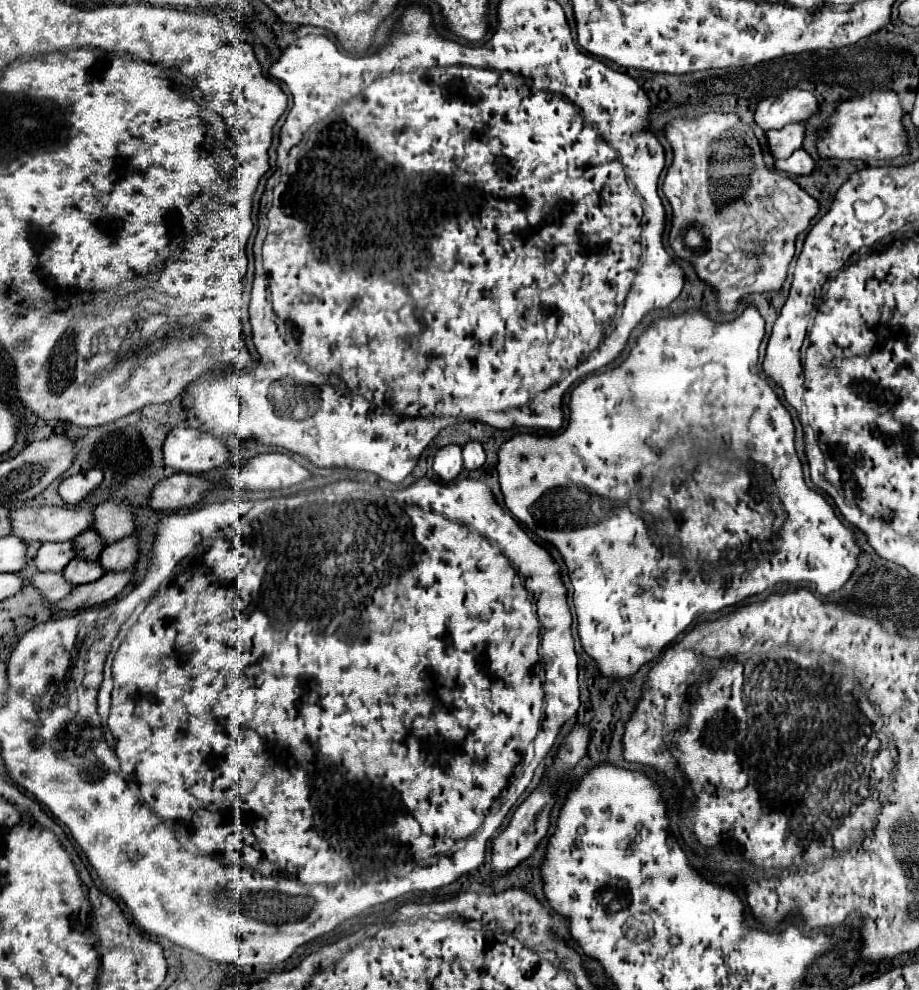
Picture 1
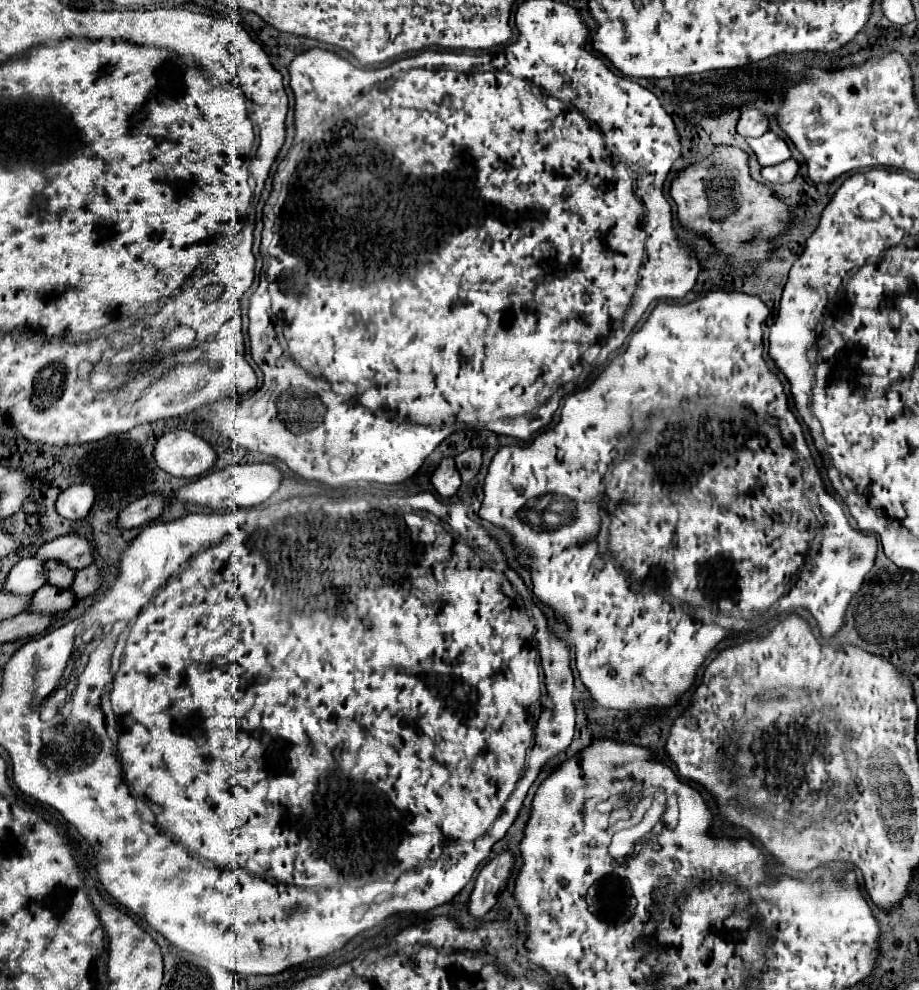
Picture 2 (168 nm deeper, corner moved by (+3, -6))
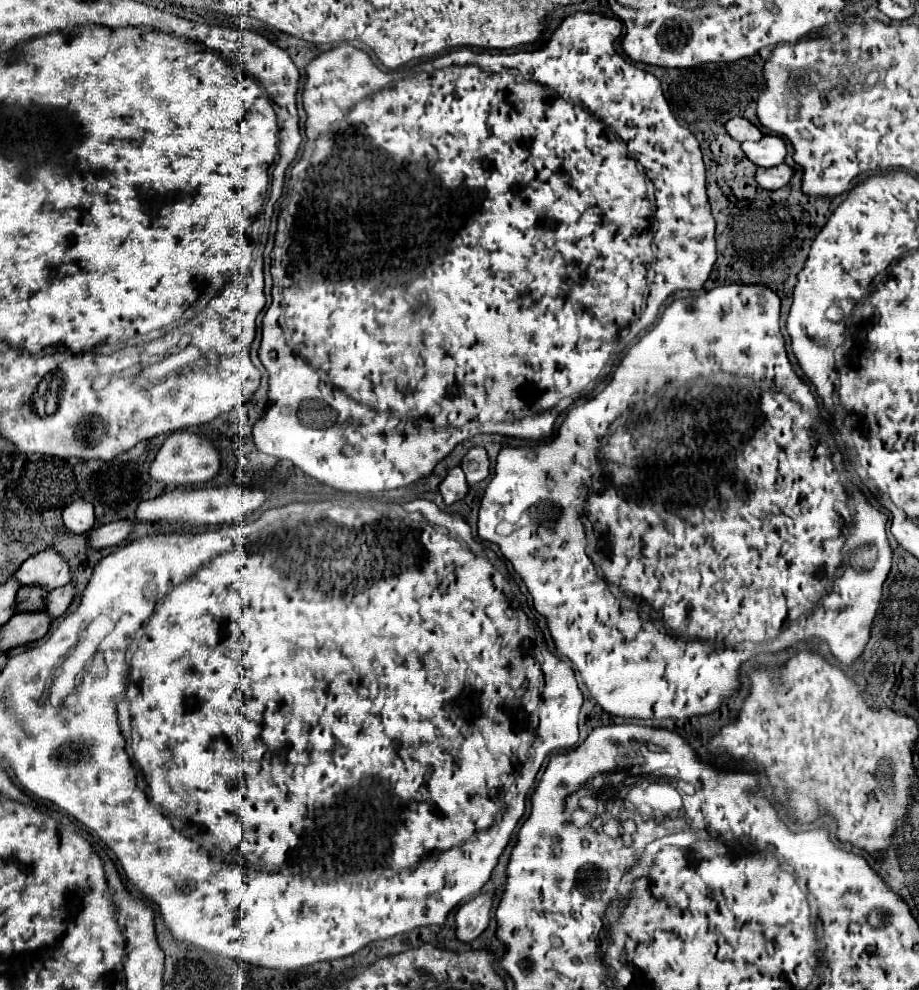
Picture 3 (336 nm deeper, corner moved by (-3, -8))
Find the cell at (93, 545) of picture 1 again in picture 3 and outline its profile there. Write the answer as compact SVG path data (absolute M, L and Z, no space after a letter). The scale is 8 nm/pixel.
M31 585L19 589L17 611L39 611L43 609L43 597L47 597L47 589L31 589Z

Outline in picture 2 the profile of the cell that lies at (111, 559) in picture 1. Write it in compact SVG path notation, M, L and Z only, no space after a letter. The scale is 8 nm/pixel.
M89 565L89 567L75 573L75 579L73 579L73 585L69 587L69 591L75 595L75 599L83 599L83 597L91 595L99 585L101 583L99 583L97 567Z

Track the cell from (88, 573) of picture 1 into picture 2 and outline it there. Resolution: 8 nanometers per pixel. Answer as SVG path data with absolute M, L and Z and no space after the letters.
M41 587L37 593L33 593L33 599L29 603L29 613L41 613L41 615L59 615L61 611L67 611L75 603L73 595L69 591L53 591L53 587Z

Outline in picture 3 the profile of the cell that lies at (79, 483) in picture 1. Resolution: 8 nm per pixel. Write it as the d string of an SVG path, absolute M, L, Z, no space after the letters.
M77 499L73 501L71 505L67 505L63 509L63 521L65 521L65 527L71 531L71 533L87 533L93 529L95 525L95 515L93 515L93 505L85 499Z

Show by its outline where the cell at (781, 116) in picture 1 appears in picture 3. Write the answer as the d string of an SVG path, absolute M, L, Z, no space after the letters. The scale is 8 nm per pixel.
M733 117L731 121L727 121L727 131L733 139L737 141L759 141L763 137L763 133L747 119L743 117Z

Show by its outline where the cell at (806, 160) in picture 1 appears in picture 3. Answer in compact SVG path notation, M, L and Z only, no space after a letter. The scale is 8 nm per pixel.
M781 163L777 167L769 167L769 169L763 169L763 167L757 169L757 183L769 191L785 187L791 177L793 177L793 167L789 167L787 163Z

